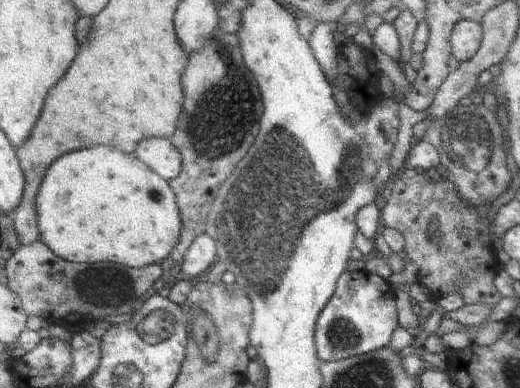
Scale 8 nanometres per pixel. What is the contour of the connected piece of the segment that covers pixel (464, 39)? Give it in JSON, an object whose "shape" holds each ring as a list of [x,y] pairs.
{"shape":[[[468,19],[459,20],[450,33],[451,54],[460,62],[470,60],[482,48],[482,35],[479,23]]]}

